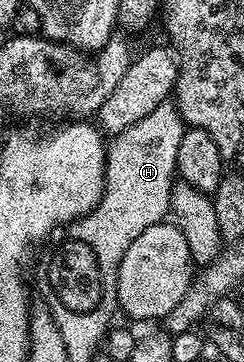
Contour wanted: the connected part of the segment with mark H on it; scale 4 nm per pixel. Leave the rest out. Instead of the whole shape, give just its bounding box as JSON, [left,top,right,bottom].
[69,102,186,294]

